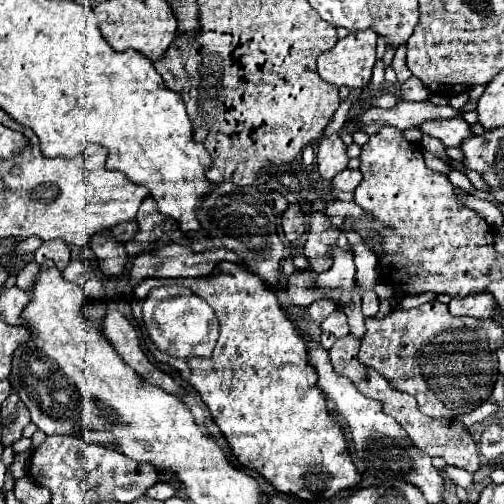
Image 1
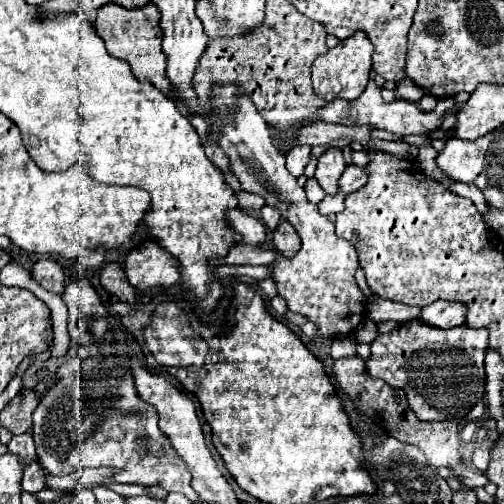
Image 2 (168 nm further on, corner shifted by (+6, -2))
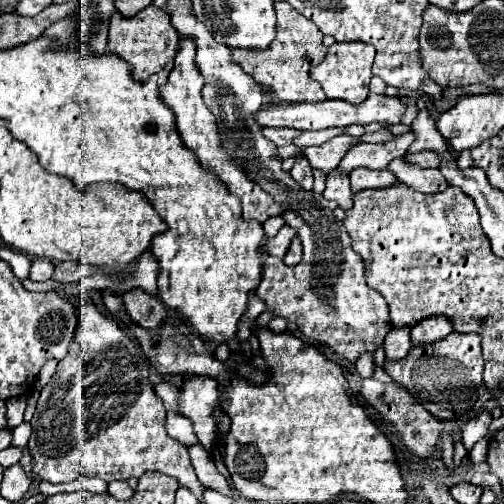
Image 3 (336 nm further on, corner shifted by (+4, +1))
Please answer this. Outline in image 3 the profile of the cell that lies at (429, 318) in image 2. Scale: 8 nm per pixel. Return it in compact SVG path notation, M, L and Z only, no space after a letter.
M428 316L422 320L422 324L416 324L412 328L412 344L422 344L422 342L436 342L448 336L454 330L454 324L450 324L450 318L446 316Z

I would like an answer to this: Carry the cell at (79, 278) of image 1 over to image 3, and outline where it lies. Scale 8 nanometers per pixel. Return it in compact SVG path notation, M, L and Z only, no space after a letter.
M86 298L68 354L58 362L56 374L42 388L34 418L30 420L32 436L28 446L34 458L34 476L48 482L72 482L84 476L96 476L112 482L128 480L132 476L140 478L146 472L160 472L176 478L180 486L186 486L202 502L208 488L196 478L188 450L166 434L164 418L166 410L162 400L154 394L150 384L148 358L140 352L138 344L126 336L118 322L98 312L92 300Z

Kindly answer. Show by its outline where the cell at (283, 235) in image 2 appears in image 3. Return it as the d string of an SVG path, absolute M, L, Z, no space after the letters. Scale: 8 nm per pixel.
M296 236L296 238L292 240L292 244L290 244L286 256L284 256L284 264L294 266L294 264L298 264L300 260L302 260L302 244L300 244L300 238Z

